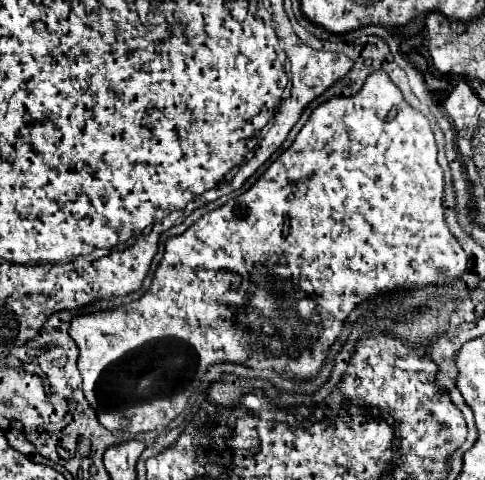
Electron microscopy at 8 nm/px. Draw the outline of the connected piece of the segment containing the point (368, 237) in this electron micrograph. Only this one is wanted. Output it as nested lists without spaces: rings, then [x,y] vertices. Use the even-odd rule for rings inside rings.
[[[372,72],[372,76],[368,76],[368,80],[364,82],[362,90],[360,90],[358,94],[354,94],[354,96],[348,96],[348,98],[332,98],[332,100],[322,102],[318,108],[312,110],[310,118],[306,120],[304,128],[298,132],[298,136],[296,136],[296,140],[292,142],[292,146],[290,146],[288,150],[284,150],[284,154],[280,154],[280,156],[268,166],[268,170],[258,178],[258,182],[254,182],[254,184],[252,184],[242,196],[238,196],[238,198],[230,198],[224,206],[220,206],[220,208],[216,208],[216,210],[204,214],[204,216],[202,216],[198,222],[194,222],[184,234],[180,234],[180,236],[172,236],[172,238],[166,240],[166,252],[164,252],[164,258],[162,258],[162,262],[158,264],[158,268],[156,268],[156,272],[154,272],[154,280],[152,280],[150,288],[142,294],[142,298],[138,298],[138,300],[134,300],[134,302],[130,302],[130,304],[114,306],[114,308],[110,308],[110,310],[94,310],[94,312],[90,312],[90,314],[80,314],[80,316],[72,318],[72,324],[70,324],[70,336],[72,336],[72,340],[76,342],[76,346],[78,346],[78,350],[80,350],[80,356],[78,356],[78,370],[80,370],[82,380],[84,380],[84,382],[82,382],[82,384],[84,384],[84,396],[86,396],[88,404],[96,410],[98,422],[100,422],[108,432],[112,432],[114,436],[116,436],[116,434],[122,434],[122,432],[130,432],[130,434],[154,432],[154,430],[158,430],[160,426],[168,428],[168,424],[174,422],[174,418],[180,416],[180,414],[184,412],[190,394],[198,388],[198,382],[204,380],[204,374],[208,372],[208,368],[214,366],[214,364],[222,364],[222,362],[234,362],[234,364],[242,364],[242,366],[248,366],[248,368],[260,368],[260,370],[262,370],[262,368],[272,368],[272,370],[276,370],[278,374],[292,372],[294,378],[300,380],[300,382],[318,376],[320,370],[324,368],[328,348],[338,340],[338,336],[340,336],[340,332],[342,332],[342,328],[344,328],[344,324],[346,324],[348,314],[350,314],[356,306],[360,306],[360,304],[364,304],[364,302],[392,302],[392,300],[396,300],[396,298],[398,298],[398,300],[406,300],[406,298],[410,296],[410,292],[414,292],[416,288],[424,288],[424,286],[428,286],[428,284],[448,284],[448,282],[456,280],[458,276],[462,276],[462,272],[464,272],[464,268],[466,268],[466,252],[460,248],[460,244],[456,242],[456,238],[448,232],[448,226],[446,226],[446,222],[444,222],[444,212],[442,212],[442,192],[444,192],[444,174],[442,174],[442,168],[440,168],[438,162],[436,162],[436,142],[434,142],[434,134],[432,134],[432,130],[430,130],[430,124],[428,124],[428,120],[426,120],[426,116],[424,116],[422,112],[414,110],[414,108],[404,100],[402,92],[396,88],[396,84],[392,84],[392,80],[390,80],[390,76],[388,76],[386,72]],[[256,266],[266,266],[266,268],[268,268],[270,272],[274,272],[276,276],[280,276],[280,278],[286,276],[286,278],[282,278],[284,282],[276,282],[276,280],[278,280],[276,276],[272,276],[270,272],[264,272],[260,278],[252,280],[254,275],[253,270]],[[303,344],[304,348],[302,348],[302,350],[304,351],[302,351],[298,358],[294,358],[294,346],[300,346]]]

